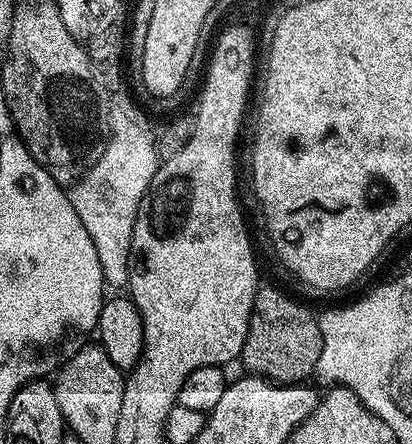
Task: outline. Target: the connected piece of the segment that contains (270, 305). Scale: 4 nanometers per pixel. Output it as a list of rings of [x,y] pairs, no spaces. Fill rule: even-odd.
[[[268,283],[256,290],[250,327],[239,360],[249,374],[264,377],[277,385],[298,385],[316,372],[318,355],[322,355],[322,331],[317,314],[311,313],[300,301]]]

